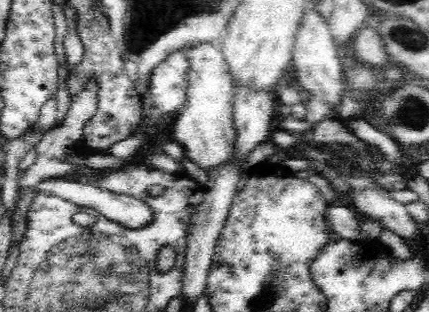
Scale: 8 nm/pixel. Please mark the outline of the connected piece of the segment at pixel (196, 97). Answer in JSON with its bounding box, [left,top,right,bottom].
[174,43,234,169]

